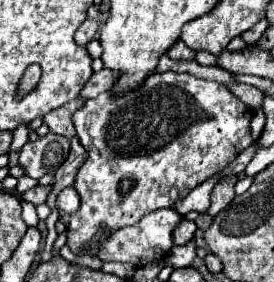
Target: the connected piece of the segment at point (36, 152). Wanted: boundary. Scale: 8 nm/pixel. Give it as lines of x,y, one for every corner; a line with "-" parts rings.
45,135
37,141
29,141
23,145
19,153
19,165
25,167
27,175
33,179
43,177
45,173
55,173
57,167
69,155
69,139
59,135

